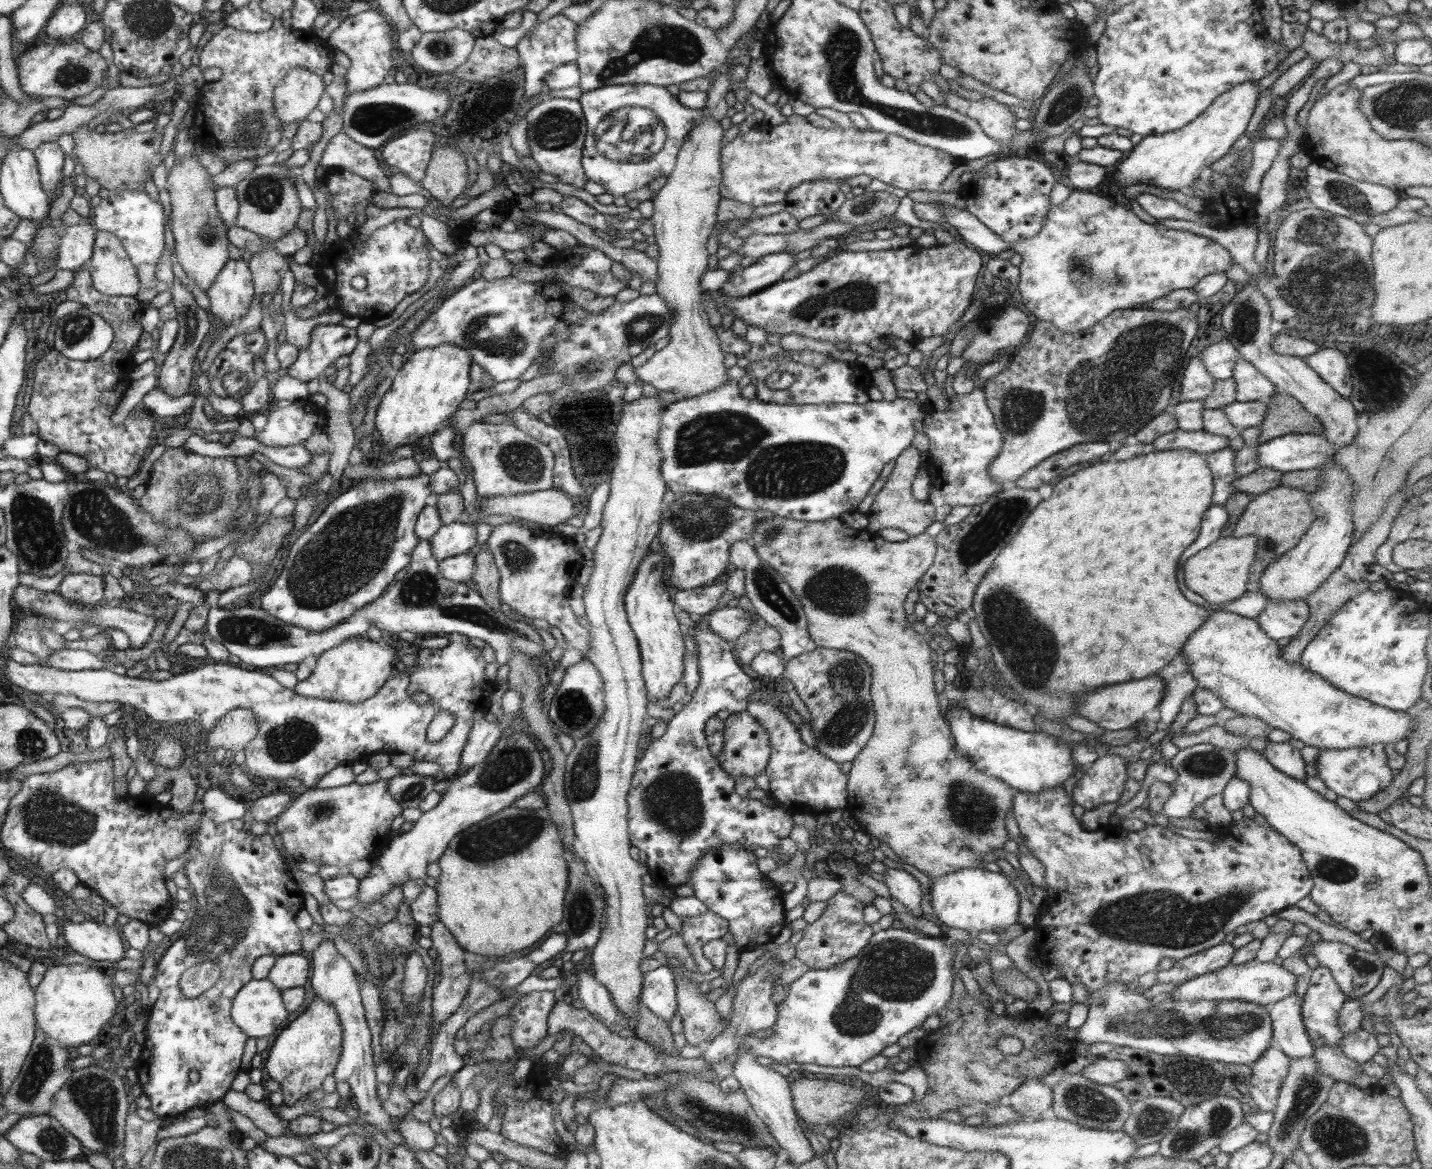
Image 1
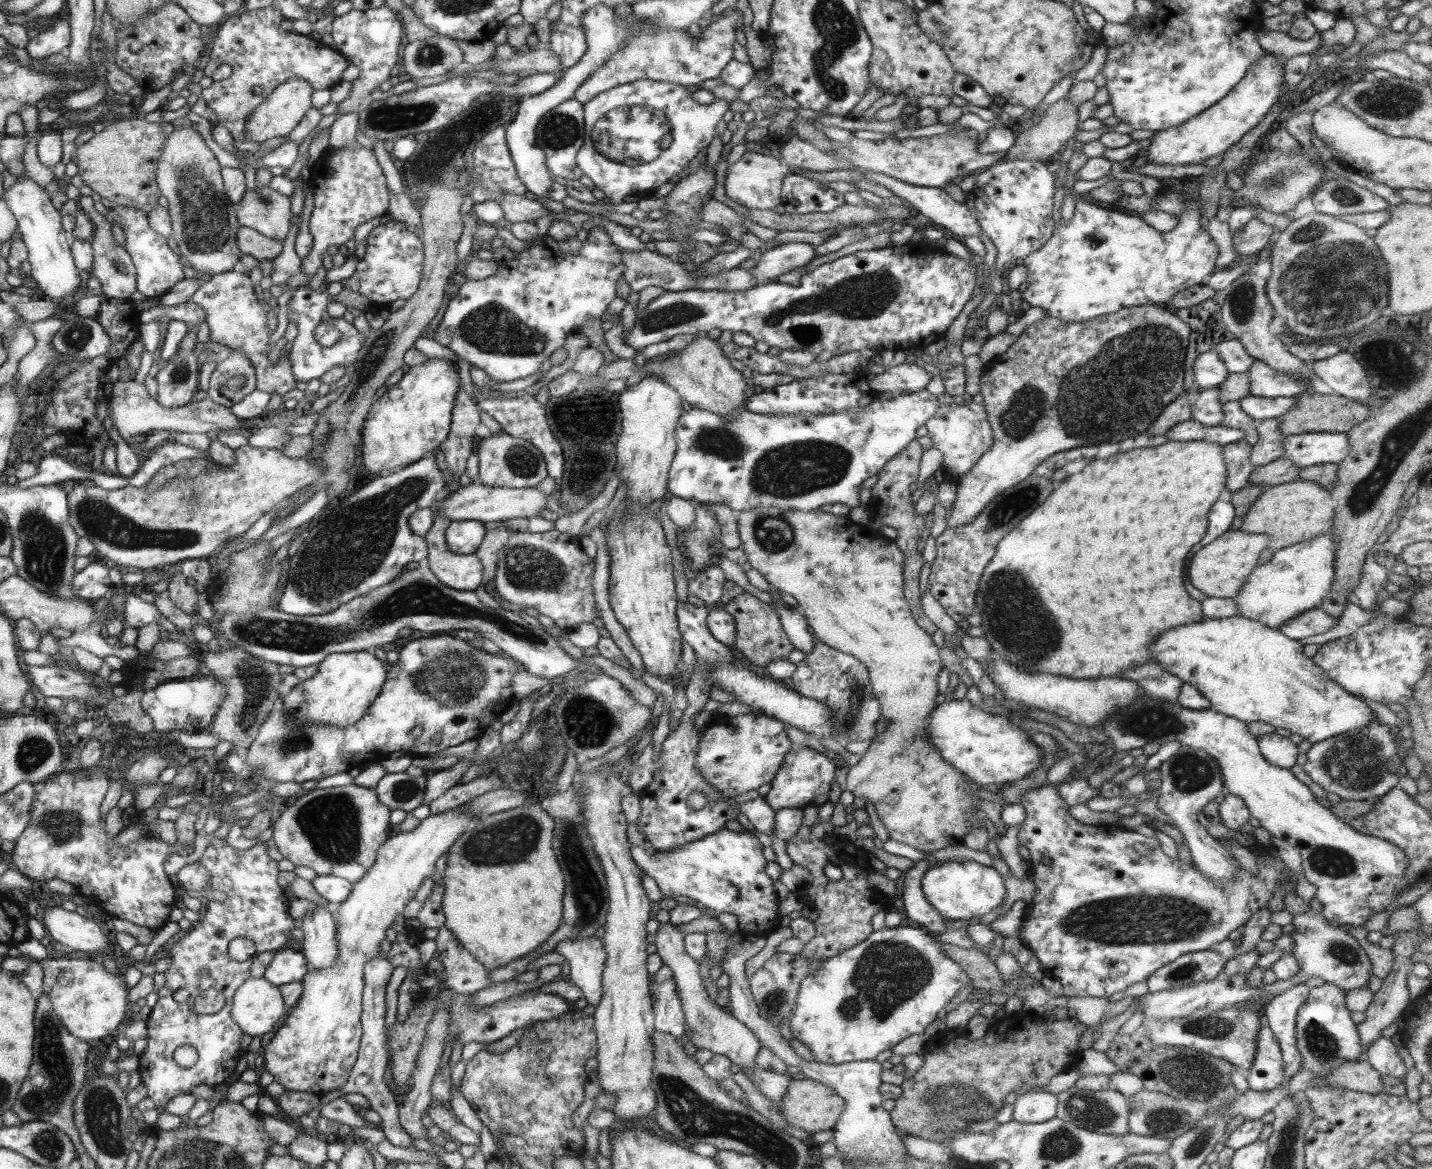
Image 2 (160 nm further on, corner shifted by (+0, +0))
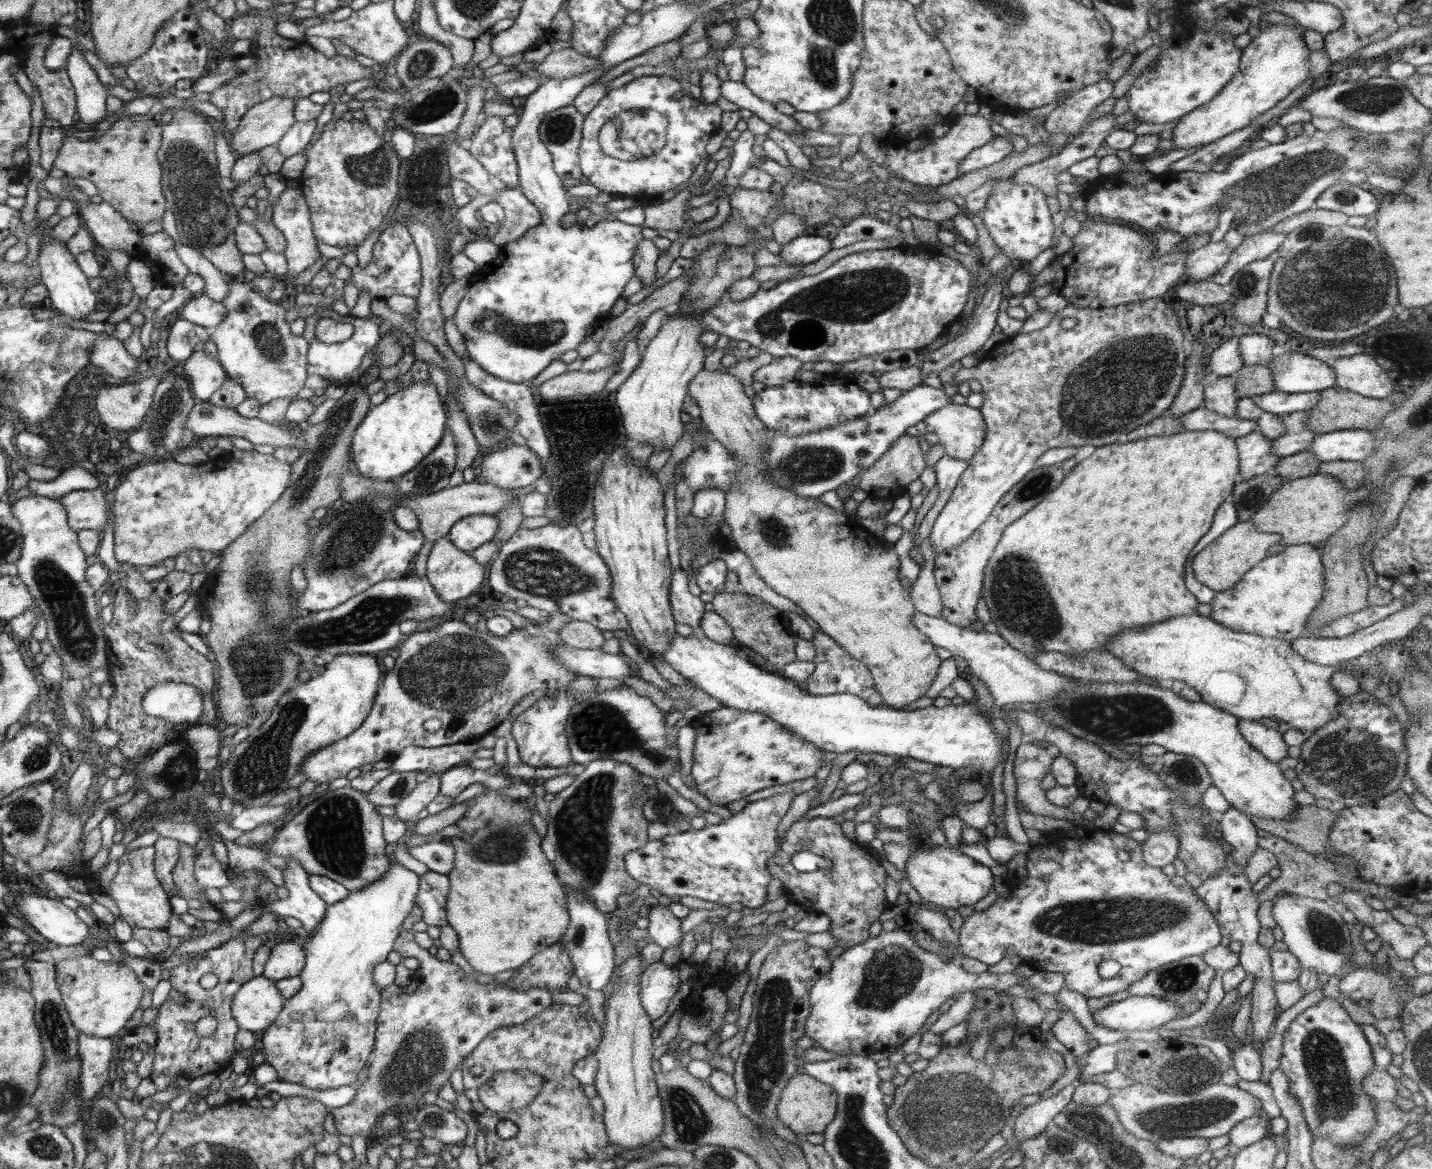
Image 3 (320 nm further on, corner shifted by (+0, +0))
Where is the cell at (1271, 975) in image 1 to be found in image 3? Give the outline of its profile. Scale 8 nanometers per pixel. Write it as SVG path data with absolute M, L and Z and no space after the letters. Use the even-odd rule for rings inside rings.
M1129 996L1114 1001L1092 1012L1092 1020L1110 1030L1130 1031L1156 1030L1169 1020L1179 1018L1183 1008L1163 998Z

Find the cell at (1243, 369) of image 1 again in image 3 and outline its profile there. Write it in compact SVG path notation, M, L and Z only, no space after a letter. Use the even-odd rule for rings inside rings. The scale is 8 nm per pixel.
M1286 353L1276 356L1268 368L1278 392L1320 393L1335 387L1336 375L1330 365L1306 354Z

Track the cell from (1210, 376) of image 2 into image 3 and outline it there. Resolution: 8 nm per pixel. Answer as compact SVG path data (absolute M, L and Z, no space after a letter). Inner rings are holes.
M1238 337L1230 338L1230 340L1218 347L1217 350L1209 352L1207 358L1210 362L1206 363L1206 366L1208 370L1210 369L1218 374L1217 378L1233 376L1245 366L1244 360L1240 356L1238 345L1240 345Z

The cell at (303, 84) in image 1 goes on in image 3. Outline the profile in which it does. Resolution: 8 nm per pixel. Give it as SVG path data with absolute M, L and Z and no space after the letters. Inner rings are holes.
M269 98L248 109L238 130L232 133L229 149L236 156L275 146L298 121L295 118L296 98Z

